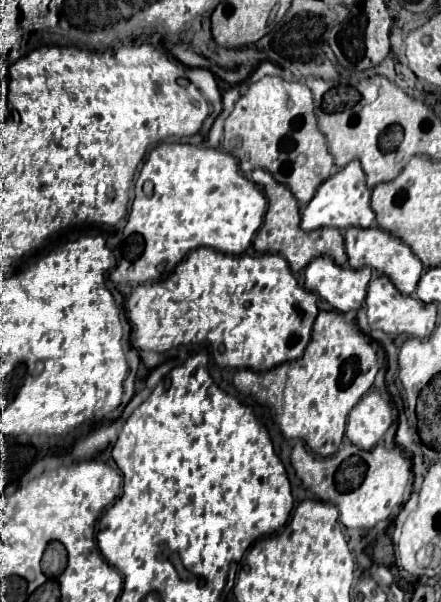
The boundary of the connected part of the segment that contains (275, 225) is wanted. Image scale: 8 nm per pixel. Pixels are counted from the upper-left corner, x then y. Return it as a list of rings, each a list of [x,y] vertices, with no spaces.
[[[256,168],[252,172],[252,182],[262,186],[262,192],[266,194],[266,200],[268,200],[268,210],[266,210],[266,216],[264,216],[264,222],[254,238],[254,250],[256,252],[274,252],[274,254],[280,254],[288,260],[290,268],[294,272],[302,270],[312,258],[320,256],[320,254],[326,254],[330,256],[336,264],[344,266],[348,262],[346,258],[346,252],[344,252],[344,238],[340,234],[340,230],[330,230],[330,228],[322,228],[322,230],[312,230],[312,232],[304,232],[300,226],[298,226],[298,218],[300,218],[300,206],[298,206],[298,200],[294,198],[294,194],[290,190],[286,190],[288,186],[286,184],[280,184],[272,178],[270,172],[262,170],[262,168]]]

